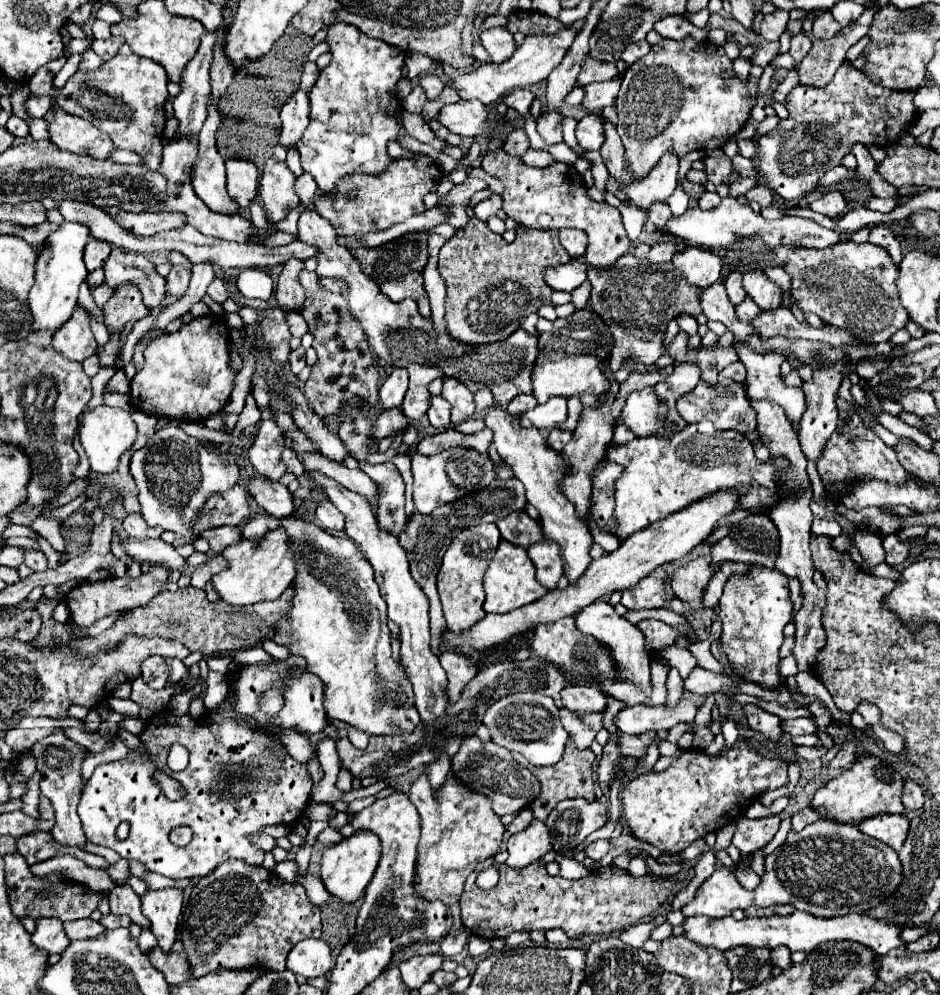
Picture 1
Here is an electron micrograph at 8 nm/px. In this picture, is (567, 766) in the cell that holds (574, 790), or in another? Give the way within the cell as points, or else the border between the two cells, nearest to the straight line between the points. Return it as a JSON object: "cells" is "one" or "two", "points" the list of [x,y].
{"cells":"one","points":[[574,778]]}

